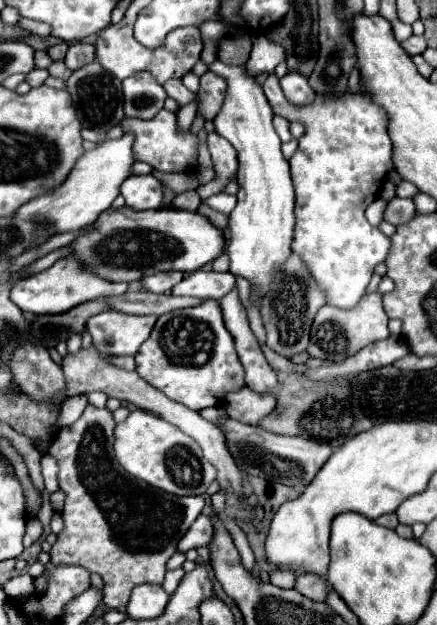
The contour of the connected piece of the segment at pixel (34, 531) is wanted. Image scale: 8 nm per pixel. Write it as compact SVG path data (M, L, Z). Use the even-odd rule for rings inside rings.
M30 517L26 523L26 535L24 535L24 545L32 545L34 541L38 541L42 535L42 523L36 517Z

